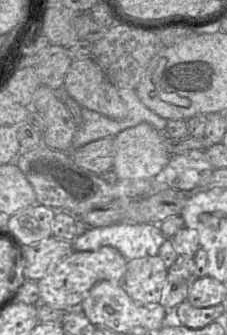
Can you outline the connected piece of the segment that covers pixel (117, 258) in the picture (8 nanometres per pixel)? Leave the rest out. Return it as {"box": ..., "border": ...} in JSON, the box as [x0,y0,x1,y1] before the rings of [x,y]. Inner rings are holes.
{"box":[37,246,127,312],"border":[[[104,246],[95,251],[74,250],[53,270],[37,281],[41,302],[66,312],[79,310],[82,301],[96,283],[106,280],[122,284],[127,262],[118,250],[111,246]]]}

